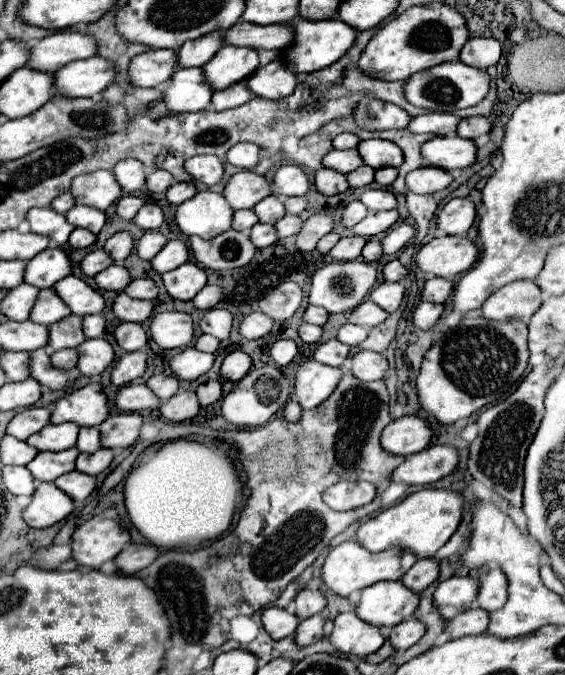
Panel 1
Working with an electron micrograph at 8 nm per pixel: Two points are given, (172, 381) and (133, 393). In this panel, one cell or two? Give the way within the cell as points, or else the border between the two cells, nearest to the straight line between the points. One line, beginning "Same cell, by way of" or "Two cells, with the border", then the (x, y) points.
Two cells, with the border (145, 382), (152, 389), (152, 392), (155, 392), (156, 396), (159, 396), (163, 401)

